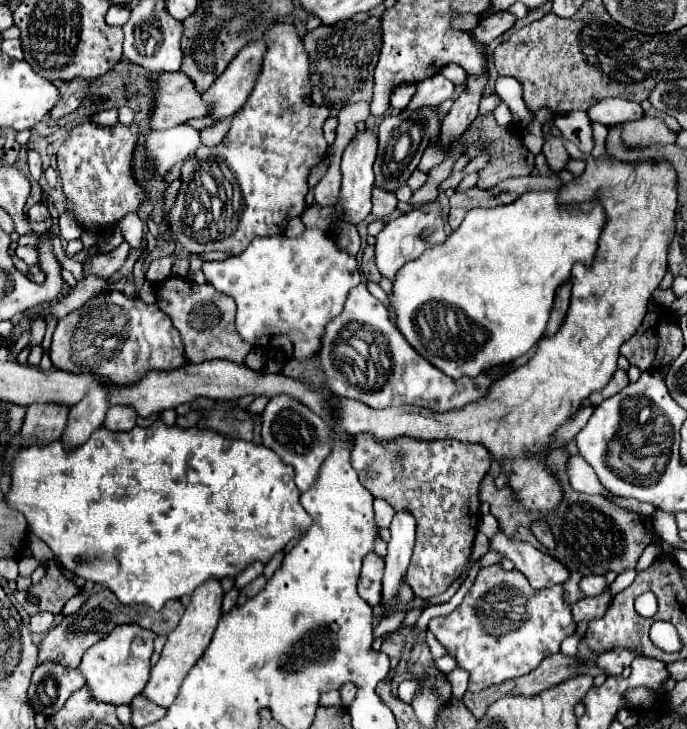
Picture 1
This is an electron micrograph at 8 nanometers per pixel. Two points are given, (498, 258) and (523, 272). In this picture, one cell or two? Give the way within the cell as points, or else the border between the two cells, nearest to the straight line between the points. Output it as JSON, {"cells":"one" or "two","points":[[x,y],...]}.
{"cells":"one","points":[[510,264]]}

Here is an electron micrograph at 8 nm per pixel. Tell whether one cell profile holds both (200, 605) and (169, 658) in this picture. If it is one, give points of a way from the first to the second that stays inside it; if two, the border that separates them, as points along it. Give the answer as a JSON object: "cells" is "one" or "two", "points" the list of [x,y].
{"cells":"one","points":[[183,639]]}

